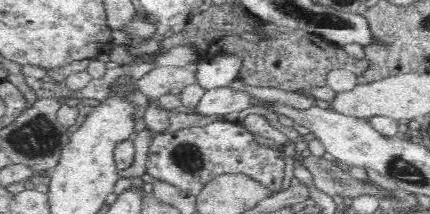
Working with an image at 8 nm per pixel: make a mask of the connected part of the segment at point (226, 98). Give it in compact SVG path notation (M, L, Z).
M215 87L203 91L199 100L191 107L184 110L188 114L230 114L241 112L255 106L255 99L246 92L239 92L229 87Z

